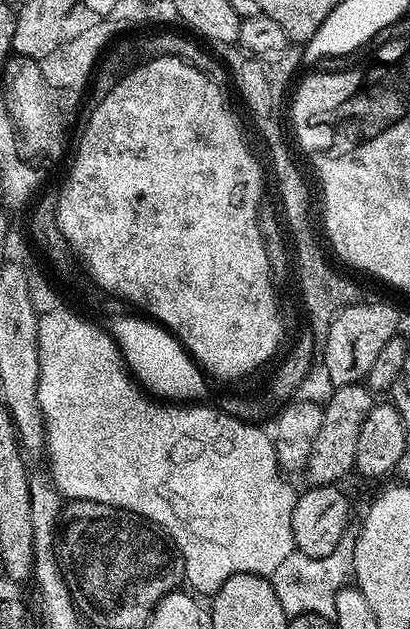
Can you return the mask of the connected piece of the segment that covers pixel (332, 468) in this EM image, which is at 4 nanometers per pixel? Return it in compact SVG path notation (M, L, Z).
M364 382L333 387L329 403L324 404L325 416L322 428L311 445L310 459L305 471L309 475L308 482L313 485L333 485L344 477L348 471L354 470L355 449L359 446L359 429L363 429L363 421L367 421L367 413L375 405L374 392Z

